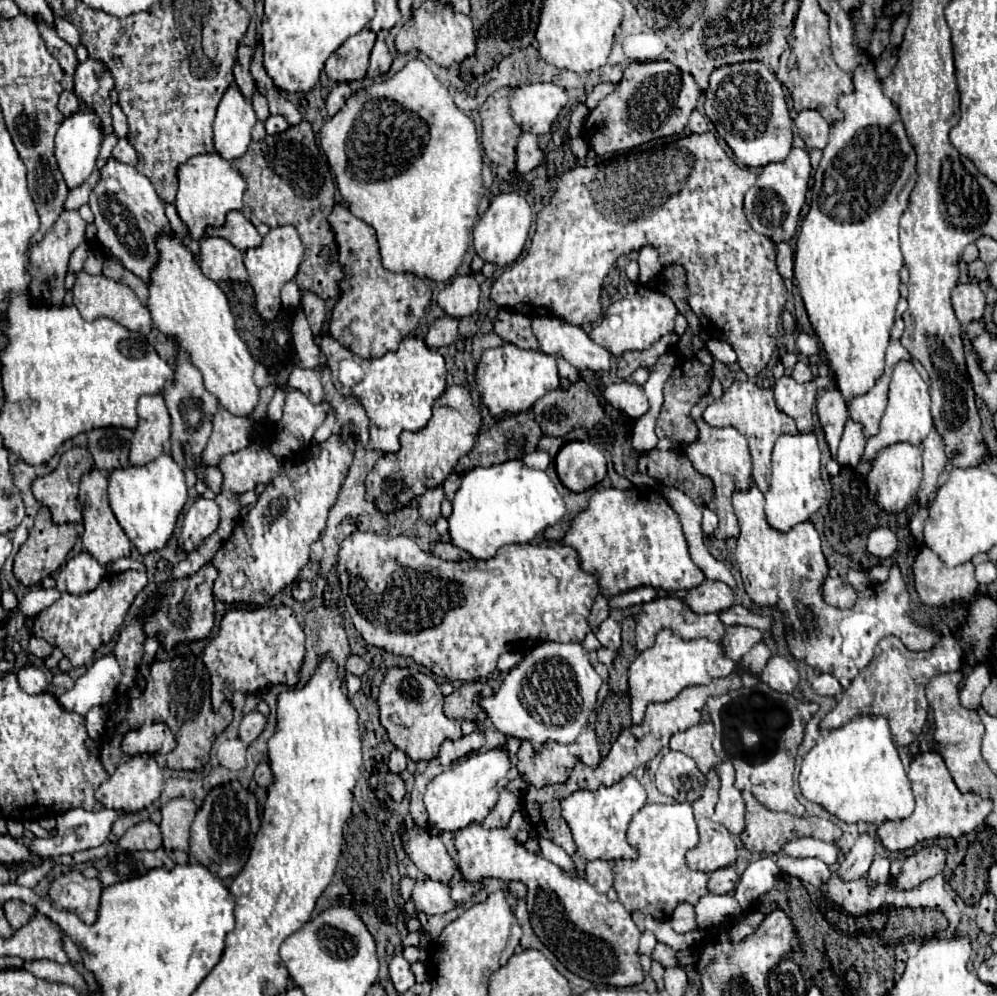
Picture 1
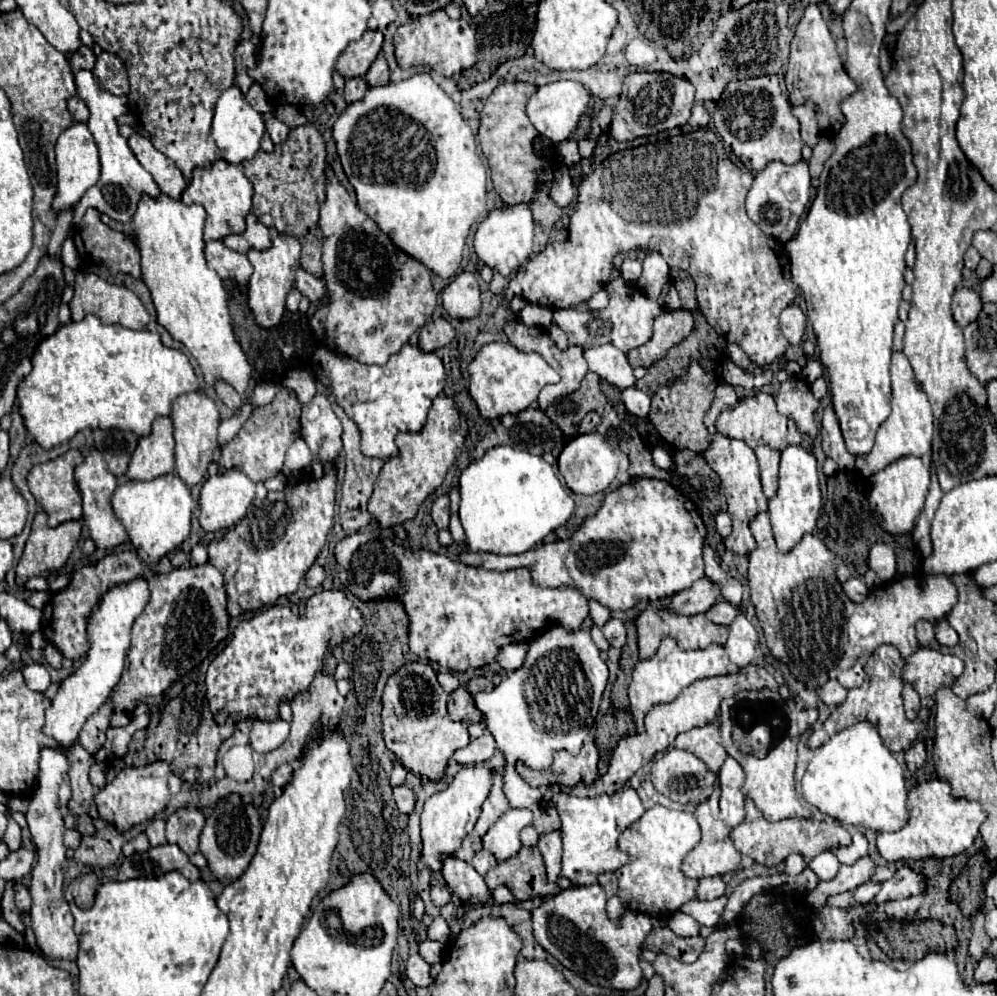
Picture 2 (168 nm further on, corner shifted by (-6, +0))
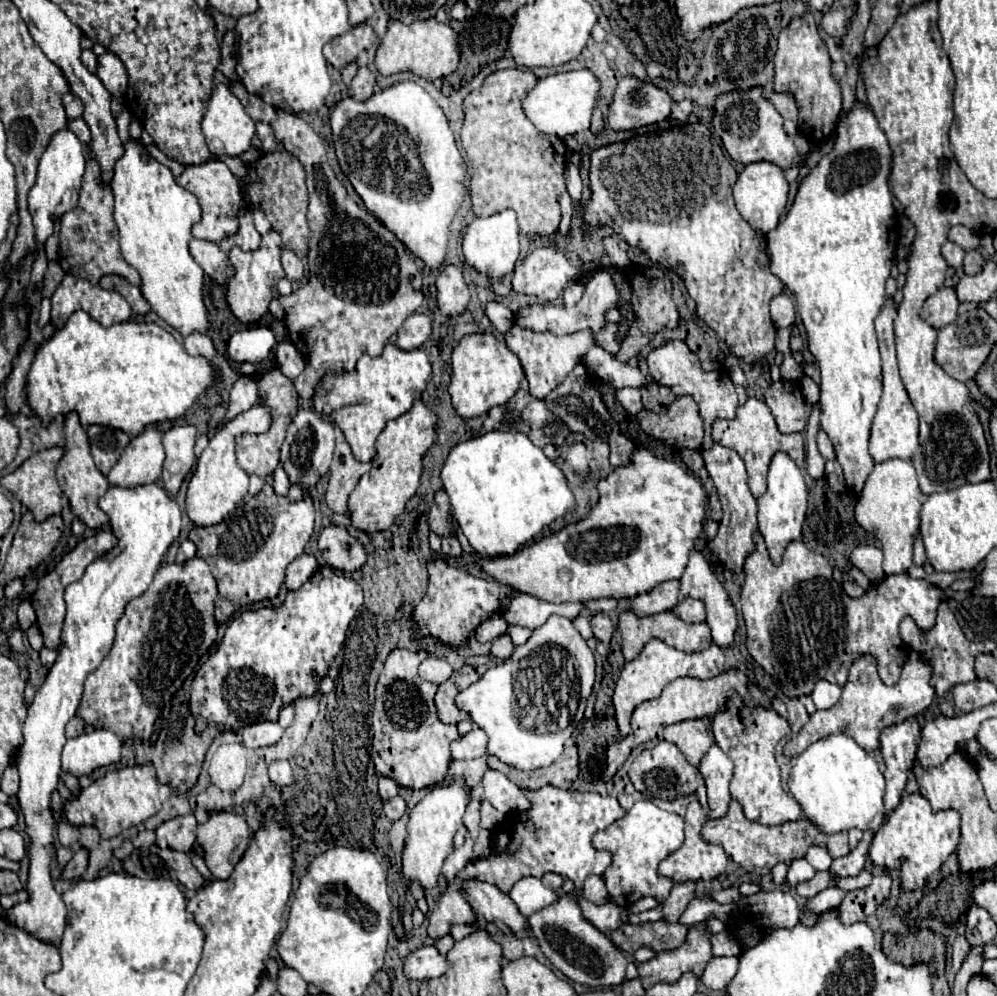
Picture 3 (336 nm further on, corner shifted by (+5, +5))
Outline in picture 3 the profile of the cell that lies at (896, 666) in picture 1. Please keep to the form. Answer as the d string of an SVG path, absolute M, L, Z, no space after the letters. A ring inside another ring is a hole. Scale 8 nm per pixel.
M919 652L909 654L897 686L885 686L883 682L879 682L877 660L871 654L857 658L849 670L849 680L843 686L841 700L833 708L817 710L813 716L810 716L810 722L787 742L784 754L789 757L799 755L812 743L837 732L853 736L853 740L857 740L857 744L861 744L869 752L877 750L881 746L879 734L885 728L905 722L907 718L923 712L933 702L935 688L931 686L931 678L933 678L933 666Z

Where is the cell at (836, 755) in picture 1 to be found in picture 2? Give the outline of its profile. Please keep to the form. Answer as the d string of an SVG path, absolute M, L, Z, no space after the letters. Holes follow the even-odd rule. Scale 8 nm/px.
M856 723L818 747L800 785L802 797L810 805L844 825L896 832L908 821L904 767L884 747L878 731L870 723Z

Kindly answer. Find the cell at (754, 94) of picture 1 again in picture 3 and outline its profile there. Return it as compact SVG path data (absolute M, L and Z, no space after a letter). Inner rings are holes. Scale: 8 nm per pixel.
M753 86L747 90L731 90L723 92L715 100L713 120L715 132L721 136L727 154L741 164L751 164L759 160L767 160L787 170L795 164L799 152L787 132L783 130L783 118L775 110L775 106L763 96L763 86Z

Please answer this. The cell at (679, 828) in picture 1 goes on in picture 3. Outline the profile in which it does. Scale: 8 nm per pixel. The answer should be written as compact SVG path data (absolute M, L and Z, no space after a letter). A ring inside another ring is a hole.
M641 800L635 802L635 806L625 814L625 818L613 822L609 828L593 836L593 846L597 850L609 850L613 854L613 862L603 874L611 902L619 904L621 908L629 908L645 896L653 896L657 902L667 900L673 880L661 876L657 872L657 866L683 844L683 826L685 822L679 814L665 812L653 802Z

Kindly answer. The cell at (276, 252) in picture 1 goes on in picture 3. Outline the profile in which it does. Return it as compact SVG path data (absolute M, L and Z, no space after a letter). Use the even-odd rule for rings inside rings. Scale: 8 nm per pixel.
M275 230L267 232L261 240L261 246L253 252L243 252L239 246L235 246L229 252L229 260L235 266L235 276L231 278L231 282L227 286L229 308L243 324L253 324L261 316L267 314L269 302L277 294L275 286L285 276L285 272L281 268L281 234Z

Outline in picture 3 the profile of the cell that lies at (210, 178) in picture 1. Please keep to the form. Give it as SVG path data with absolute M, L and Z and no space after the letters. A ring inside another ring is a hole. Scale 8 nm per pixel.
M209 160L205 164L199 166L187 166L183 170L183 174L177 178L177 184L185 190L189 190L197 200L199 206L203 210L201 220L193 226L193 236L201 238L201 240L209 240L209 242L219 242L225 236L233 236L239 228L239 220L237 220L237 212L241 208L241 186L239 180L235 178L235 174L227 168L225 162L221 160Z

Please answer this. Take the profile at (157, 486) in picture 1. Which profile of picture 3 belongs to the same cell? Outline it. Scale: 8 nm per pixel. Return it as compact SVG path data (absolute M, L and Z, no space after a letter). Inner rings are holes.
M161 482L133 488L111 486L105 496L99 498L99 508L109 516L113 534L119 542L115 550L89 564L85 576L69 584L69 588L65 590L67 616L61 632L59 656L49 668L45 682L39 686L29 706L29 714L23 724L25 744L21 746L17 760L17 770L21 776L17 802L25 818L25 834L31 840L29 874L25 886L25 890L29 892L29 900L7 910L7 918L17 928L53 946L61 944L63 932L67 928L67 908L61 896L55 892L49 872L51 860L55 856L55 816L51 812L51 794L59 784L61 750L67 742L65 724L75 716L81 704L85 678L95 672L107 658L115 640L117 620L123 616L127 604L149 588L165 552L169 550L171 542L179 538L181 530L181 508L161 486Z

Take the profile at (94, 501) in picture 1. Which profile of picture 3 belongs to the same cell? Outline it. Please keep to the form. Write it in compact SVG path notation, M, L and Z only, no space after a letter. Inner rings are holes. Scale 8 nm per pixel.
M75 412L67 414L65 418L65 454L57 466L57 480L61 484L61 490L63 494L69 498L69 504L71 504L71 510L73 514L87 524L87 528L91 530L101 530L103 526L109 524L109 518L107 514L97 506L97 500L107 492L109 488L109 482L107 478L95 468L93 464L93 456L91 456L91 450L89 450L89 442L87 442L87 434L85 430L81 428L79 424L79 418Z

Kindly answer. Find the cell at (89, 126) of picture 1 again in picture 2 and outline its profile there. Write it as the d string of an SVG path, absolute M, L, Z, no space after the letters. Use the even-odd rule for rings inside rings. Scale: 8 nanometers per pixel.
M74 123L58 137L58 141L56 141L56 167L58 167L58 185L56 185L56 197L52 201L52 211L60 213L64 209L72 209L100 177L98 147L96 147L94 137L88 131L86 123Z

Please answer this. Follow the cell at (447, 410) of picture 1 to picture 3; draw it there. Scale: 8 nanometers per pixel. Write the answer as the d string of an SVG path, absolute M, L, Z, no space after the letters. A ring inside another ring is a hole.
M415 400L413 408L403 416L391 420L385 430L377 436L377 456L373 458L373 468L363 475L357 488L349 496L349 514L357 530L379 532L389 530L399 514L403 514L407 502L417 492L421 484L421 462L425 452L437 442L437 416L423 404Z

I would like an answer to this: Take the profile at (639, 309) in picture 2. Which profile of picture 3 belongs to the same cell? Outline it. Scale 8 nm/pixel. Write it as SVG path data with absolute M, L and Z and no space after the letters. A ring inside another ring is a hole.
M599 270L597 274L593 274L593 278L587 282L585 288L587 288L585 296L573 308L555 306L555 304L533 304L533 306L519 308L517 314L515 314L515 322L523 328L529 328L529 330L535 330L535 332L553 332L557 336L565 336L565 334L573 334L573 332L589 328L599 346L603 346L611 354L617 354L619 346L621 346L621 342L617 338L621 326L619 326L619 322L609 322L605 318L605 314L613 308L621 310L619 290L613 284L613 278L609 276L609 272L605 272L605 270Z

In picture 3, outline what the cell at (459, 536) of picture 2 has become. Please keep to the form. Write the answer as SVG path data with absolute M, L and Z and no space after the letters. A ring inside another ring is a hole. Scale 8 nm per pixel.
M455 536L443 538L443 554L447 554L447 556L459 556L461 554L461 544Z

